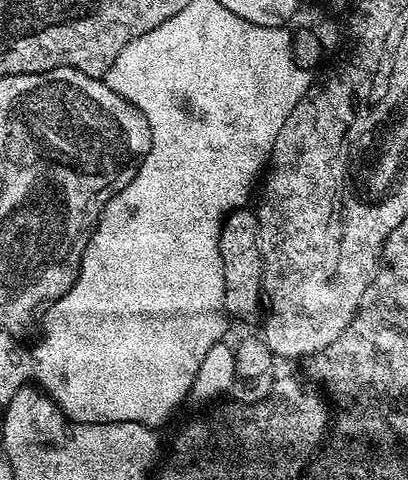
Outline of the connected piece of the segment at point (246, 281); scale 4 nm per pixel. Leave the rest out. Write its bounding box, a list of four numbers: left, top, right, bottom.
[219,207,264,319]

